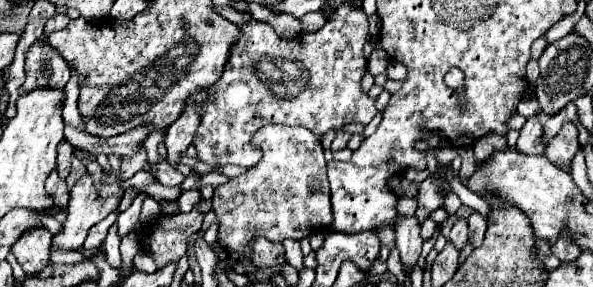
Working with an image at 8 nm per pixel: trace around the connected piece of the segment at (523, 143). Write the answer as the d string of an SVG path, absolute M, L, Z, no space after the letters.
M539 111L537 115L529 117L527 123L523 125L519 139L517 139L517 149L521 153L531 153L531 155L543 155L547 145L543 143L543 125L541 125L541 117L545 113Z

